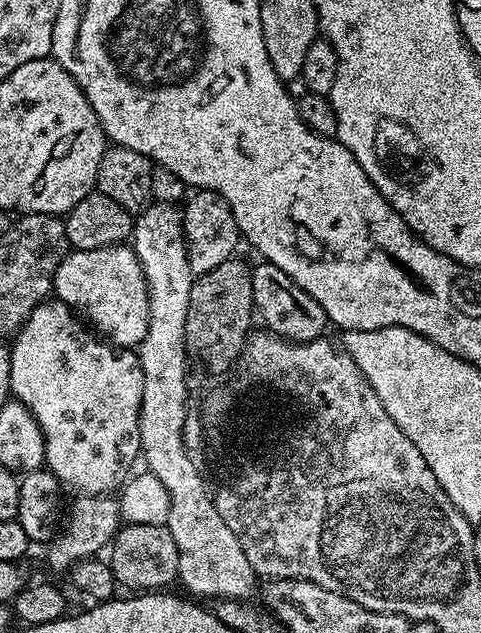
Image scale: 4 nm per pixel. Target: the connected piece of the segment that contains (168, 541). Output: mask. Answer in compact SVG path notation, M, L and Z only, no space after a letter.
M125 524L121 526L111 542L108 564L113 571L115 582L122 588L143 593L167 588L168 583L177 580L179 571L179 551L176 541L166 525Z

